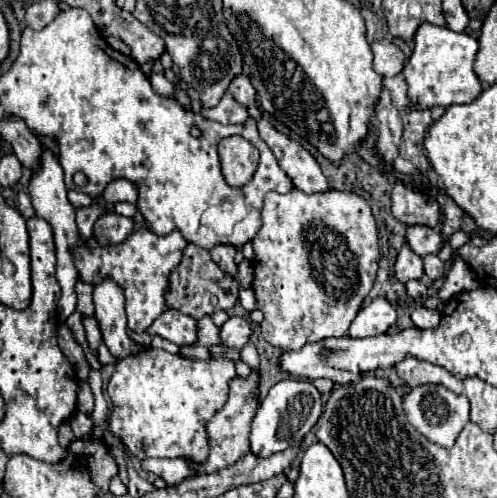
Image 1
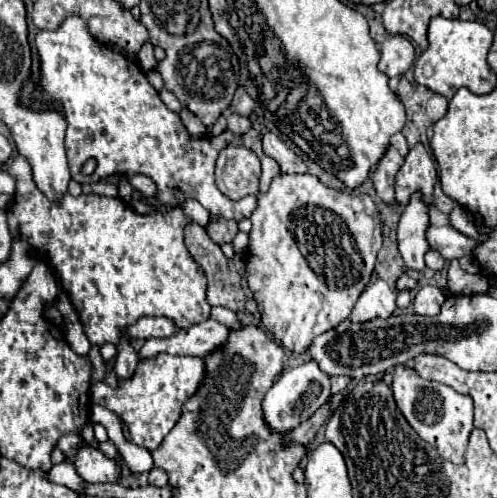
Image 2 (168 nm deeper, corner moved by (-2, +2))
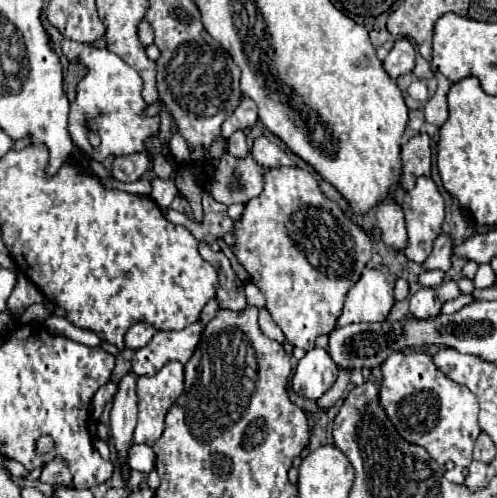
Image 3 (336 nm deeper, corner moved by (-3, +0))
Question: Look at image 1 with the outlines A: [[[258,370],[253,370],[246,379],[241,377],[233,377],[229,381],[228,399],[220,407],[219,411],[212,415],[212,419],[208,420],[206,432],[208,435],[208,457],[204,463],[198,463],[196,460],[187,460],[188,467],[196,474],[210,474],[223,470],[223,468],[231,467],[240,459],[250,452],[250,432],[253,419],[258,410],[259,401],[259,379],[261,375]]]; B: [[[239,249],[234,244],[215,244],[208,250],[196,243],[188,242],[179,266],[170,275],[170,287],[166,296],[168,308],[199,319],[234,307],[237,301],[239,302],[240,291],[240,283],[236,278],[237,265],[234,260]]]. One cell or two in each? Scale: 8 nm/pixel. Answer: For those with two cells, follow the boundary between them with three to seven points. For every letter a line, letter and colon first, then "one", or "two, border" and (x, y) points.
A: one
B: two, border (209, 250), (210, 256), (226, 272), (235, 276)

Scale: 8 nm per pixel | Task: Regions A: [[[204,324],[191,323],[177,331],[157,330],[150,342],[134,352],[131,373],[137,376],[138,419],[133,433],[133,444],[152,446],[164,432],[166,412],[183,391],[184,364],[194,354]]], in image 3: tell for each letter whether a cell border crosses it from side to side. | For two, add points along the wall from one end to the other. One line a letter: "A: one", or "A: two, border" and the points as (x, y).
A: two, border (183, 364), (171, 360), (166, 362), (154, 374), (137, 377)

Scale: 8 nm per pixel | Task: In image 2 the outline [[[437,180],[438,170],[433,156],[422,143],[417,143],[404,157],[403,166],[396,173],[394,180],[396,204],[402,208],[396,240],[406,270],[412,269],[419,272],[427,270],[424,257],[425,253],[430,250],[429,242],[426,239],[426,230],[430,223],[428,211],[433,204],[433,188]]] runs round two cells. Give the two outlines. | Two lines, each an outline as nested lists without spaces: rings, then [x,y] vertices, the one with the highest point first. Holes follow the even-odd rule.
[[[417,143],[404,157],[403,166],[396,173],[394,190],[396,204],[409,203],[410,197],[420,193],[425,205],[433,204],[434,185],[438,180],[438,170],[433,156],[422,143]]]
[[[420,193],[410,197],[409,203],[402,206],[402,214],[398,221],[396,240],[398,249],[403,258],[406,270],[427,270],[425,253],[430,250],[426,239],[426,230],[429,225],[430,205],[425,205]]]

